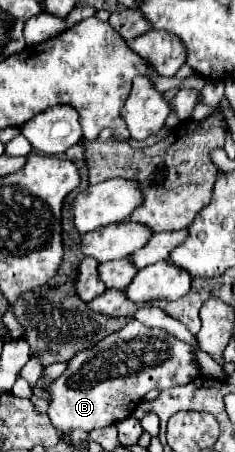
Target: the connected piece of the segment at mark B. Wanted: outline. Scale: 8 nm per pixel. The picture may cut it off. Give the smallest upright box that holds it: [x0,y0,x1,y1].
[47,320,197,436]

